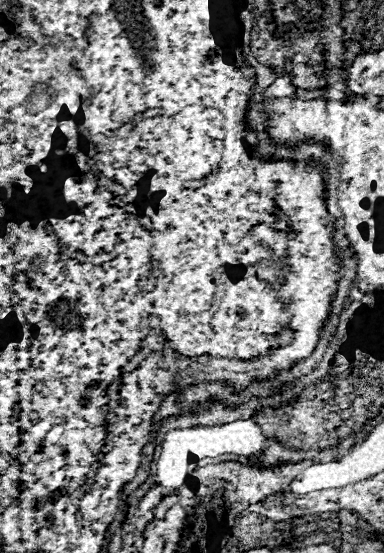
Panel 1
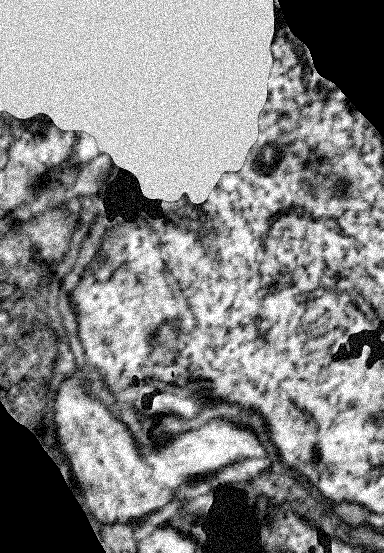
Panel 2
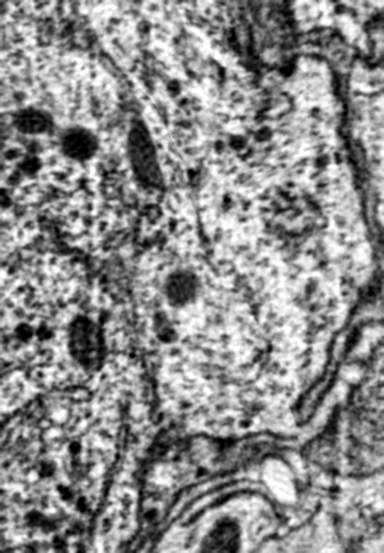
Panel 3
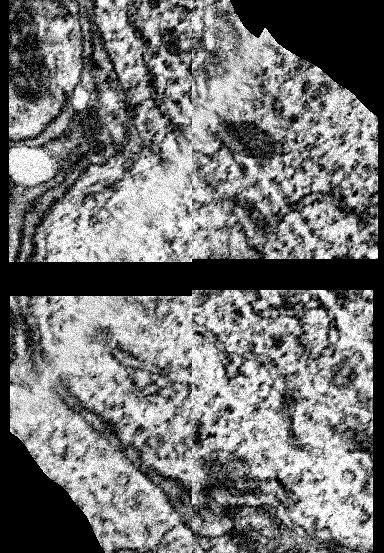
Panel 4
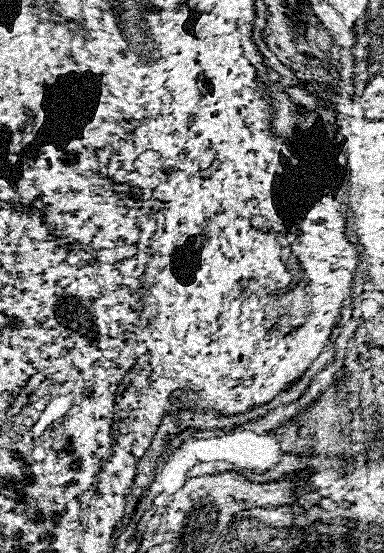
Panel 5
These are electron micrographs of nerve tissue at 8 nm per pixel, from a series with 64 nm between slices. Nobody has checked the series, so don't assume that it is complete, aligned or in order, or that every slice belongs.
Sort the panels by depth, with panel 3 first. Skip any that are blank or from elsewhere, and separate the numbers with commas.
3, 4, 5, 1, 2

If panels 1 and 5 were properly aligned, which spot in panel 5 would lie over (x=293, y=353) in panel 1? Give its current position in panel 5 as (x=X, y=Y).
(x=298, y=345)

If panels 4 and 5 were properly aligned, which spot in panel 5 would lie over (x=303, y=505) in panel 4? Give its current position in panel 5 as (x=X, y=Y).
(x=241, y=13)

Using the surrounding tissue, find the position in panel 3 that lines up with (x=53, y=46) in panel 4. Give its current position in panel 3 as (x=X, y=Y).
(x=175, y=552)

